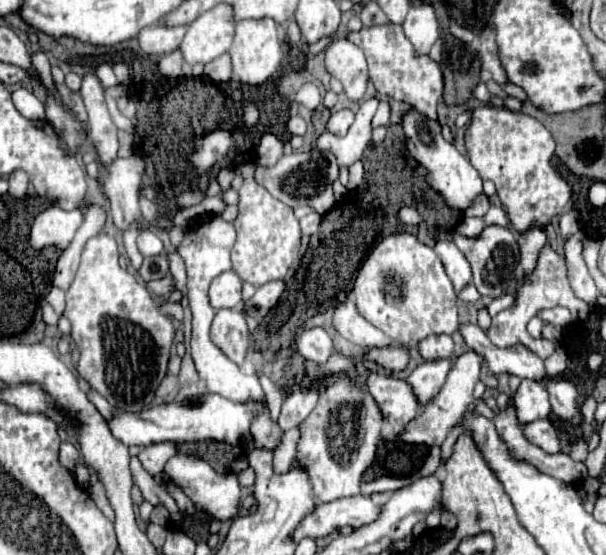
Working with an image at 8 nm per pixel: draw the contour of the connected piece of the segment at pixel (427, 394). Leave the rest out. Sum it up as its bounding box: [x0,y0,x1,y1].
[406,360,450,404]

